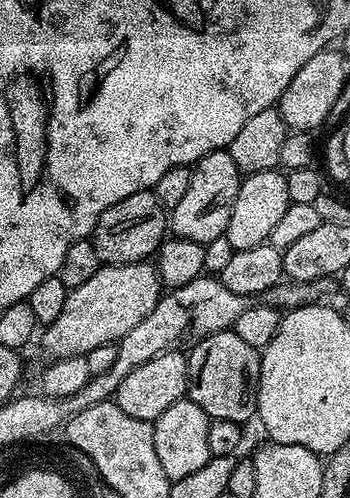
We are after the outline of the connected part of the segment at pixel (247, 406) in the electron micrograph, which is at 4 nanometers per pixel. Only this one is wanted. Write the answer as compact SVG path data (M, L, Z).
M235 330L219 331L206 337L197 347L191 348L188 355L188 393L187 398L202 409L209 420L221 419L234 421L241 425L247 424L248 418L256 415L256 390L260 387L260 357L257 348L246 345L242 337L238 337Z

